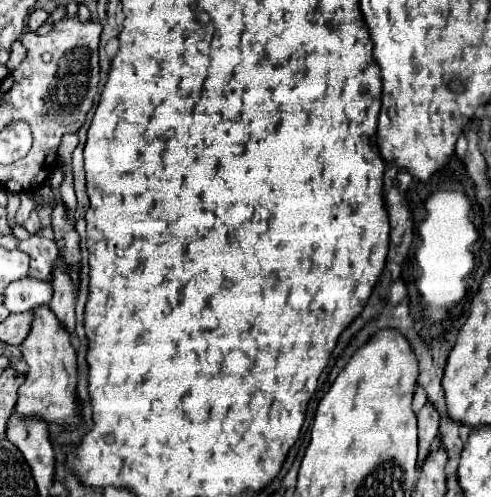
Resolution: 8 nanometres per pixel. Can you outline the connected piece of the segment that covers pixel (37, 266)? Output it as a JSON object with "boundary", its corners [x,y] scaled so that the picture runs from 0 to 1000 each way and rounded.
{"boundary":[[[67,471],[59,475],[55,483],[43,483],[39,503],[47,503],[51,511],[59,511],[63,527],[59,527],[59,555],[63,559],[75,559],[75,563],[92,563],[100,567],[104,563],[104,543],[108,543],[108,531],[112,523],[120,519],[120,503],[116,503],[116,491],[100,479],[88,479],[79,471]]]}

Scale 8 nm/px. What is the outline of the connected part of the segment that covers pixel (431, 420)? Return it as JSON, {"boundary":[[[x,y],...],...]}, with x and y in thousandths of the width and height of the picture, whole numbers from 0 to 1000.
{"boundary":[[[870,809],[857,821],[857,829],[849,833],[849,845],[853,845],[849,849],[849,865],[853,865],[853,930],[849,930],[849,938],[857,938],[882,901],[882,885],[890,881],[894,833],[890,833],[886,817],[878,809]]]}

